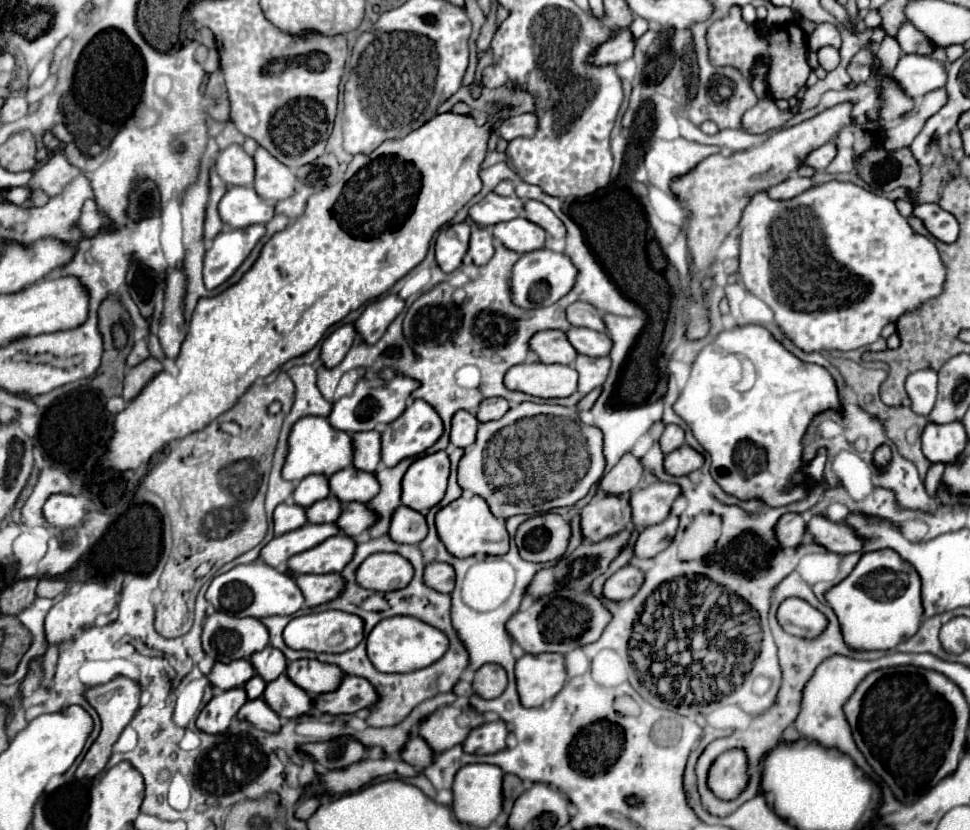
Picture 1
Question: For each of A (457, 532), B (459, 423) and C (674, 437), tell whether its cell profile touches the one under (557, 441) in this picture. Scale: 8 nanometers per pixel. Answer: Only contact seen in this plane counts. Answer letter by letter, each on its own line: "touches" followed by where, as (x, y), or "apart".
A: touches (487, 505)
B: touches (474, 437)
C: apart

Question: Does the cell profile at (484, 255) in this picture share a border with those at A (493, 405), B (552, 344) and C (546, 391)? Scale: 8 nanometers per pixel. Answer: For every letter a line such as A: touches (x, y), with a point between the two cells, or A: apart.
A: apart
B: apart
C: apart

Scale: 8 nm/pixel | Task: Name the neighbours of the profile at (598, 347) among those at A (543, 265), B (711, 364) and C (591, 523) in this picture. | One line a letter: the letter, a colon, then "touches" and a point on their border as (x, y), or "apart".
A: apart
B: apart
C: apart

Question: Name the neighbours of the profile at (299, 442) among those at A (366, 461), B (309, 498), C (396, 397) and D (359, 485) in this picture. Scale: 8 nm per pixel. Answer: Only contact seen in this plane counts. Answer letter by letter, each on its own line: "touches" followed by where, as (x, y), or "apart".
A: touches (352, 448)
B: touches (310, 475)
C: touches (335, 427)
D: touches (339, 469)

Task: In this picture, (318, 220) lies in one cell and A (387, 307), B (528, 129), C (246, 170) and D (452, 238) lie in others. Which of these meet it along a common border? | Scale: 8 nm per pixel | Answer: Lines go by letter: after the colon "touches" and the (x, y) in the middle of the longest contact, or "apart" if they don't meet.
A: touches (379, 298)
B: touches (501, 122)
C: apart
D: touches (441, 228)

